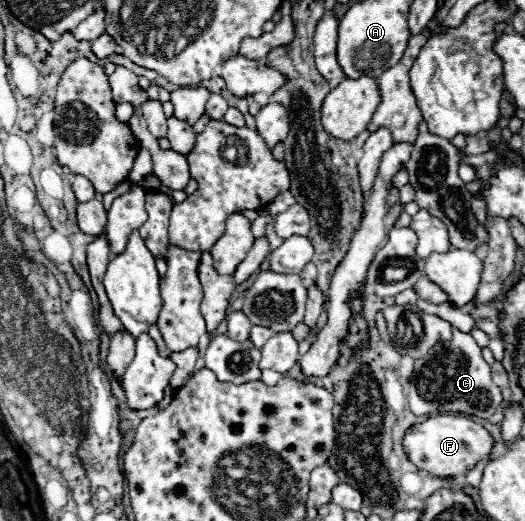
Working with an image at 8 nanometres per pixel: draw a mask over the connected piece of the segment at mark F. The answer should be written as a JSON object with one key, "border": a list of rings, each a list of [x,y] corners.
{"border":[[[435,414],[423,422],[413,424],[403,438],[403,450],[407,458],[419,468],[437,478],[465,476],[479,460],[489,460],[493,452],[491,434],[465,414]]]}

